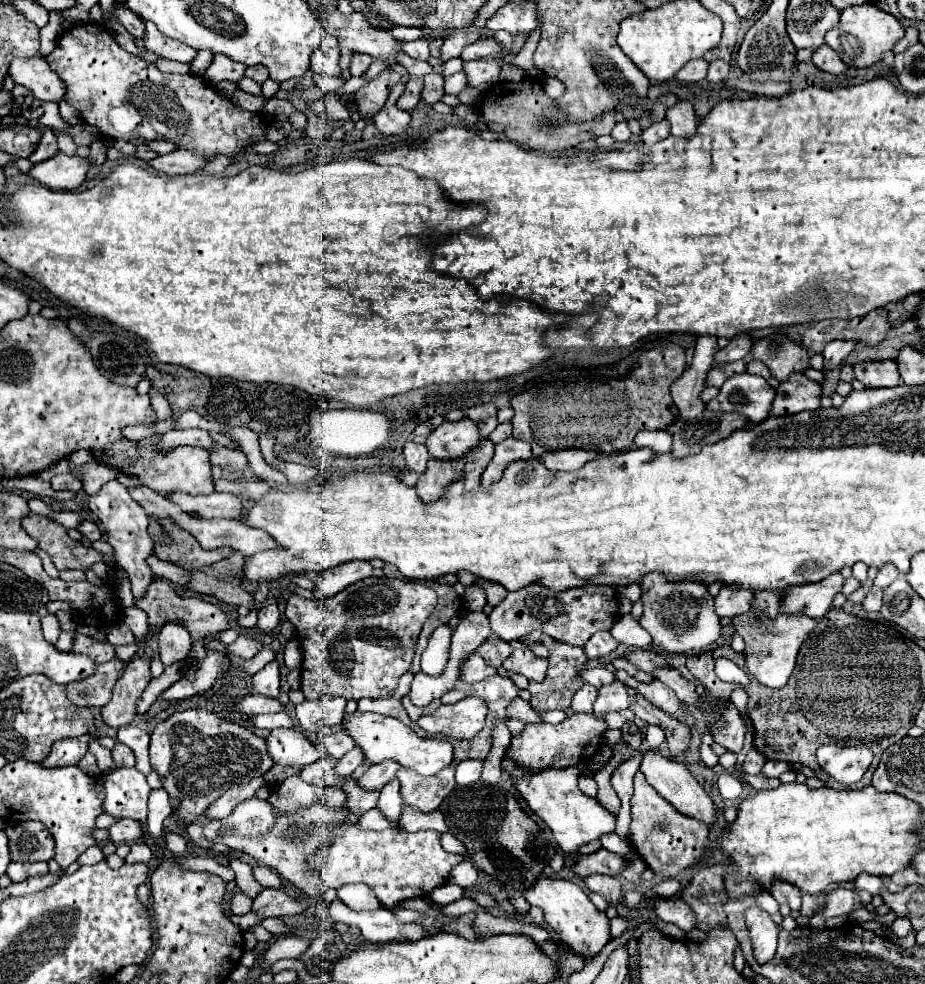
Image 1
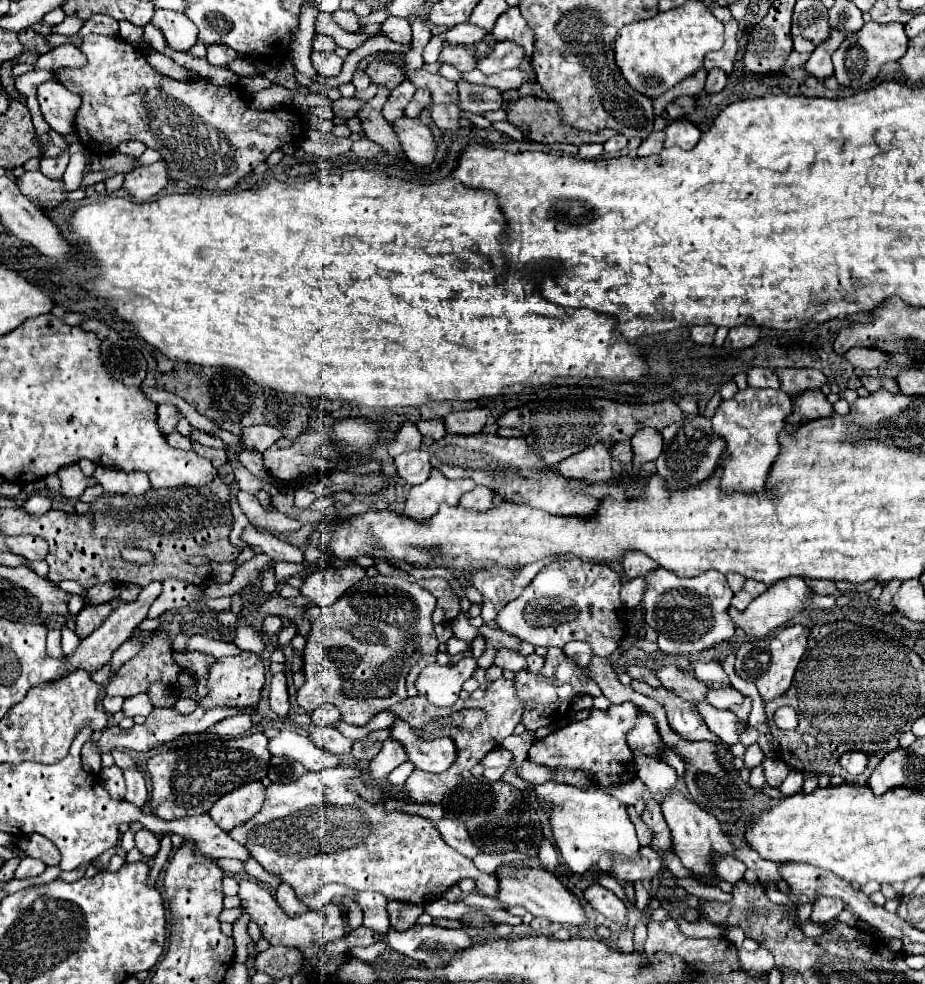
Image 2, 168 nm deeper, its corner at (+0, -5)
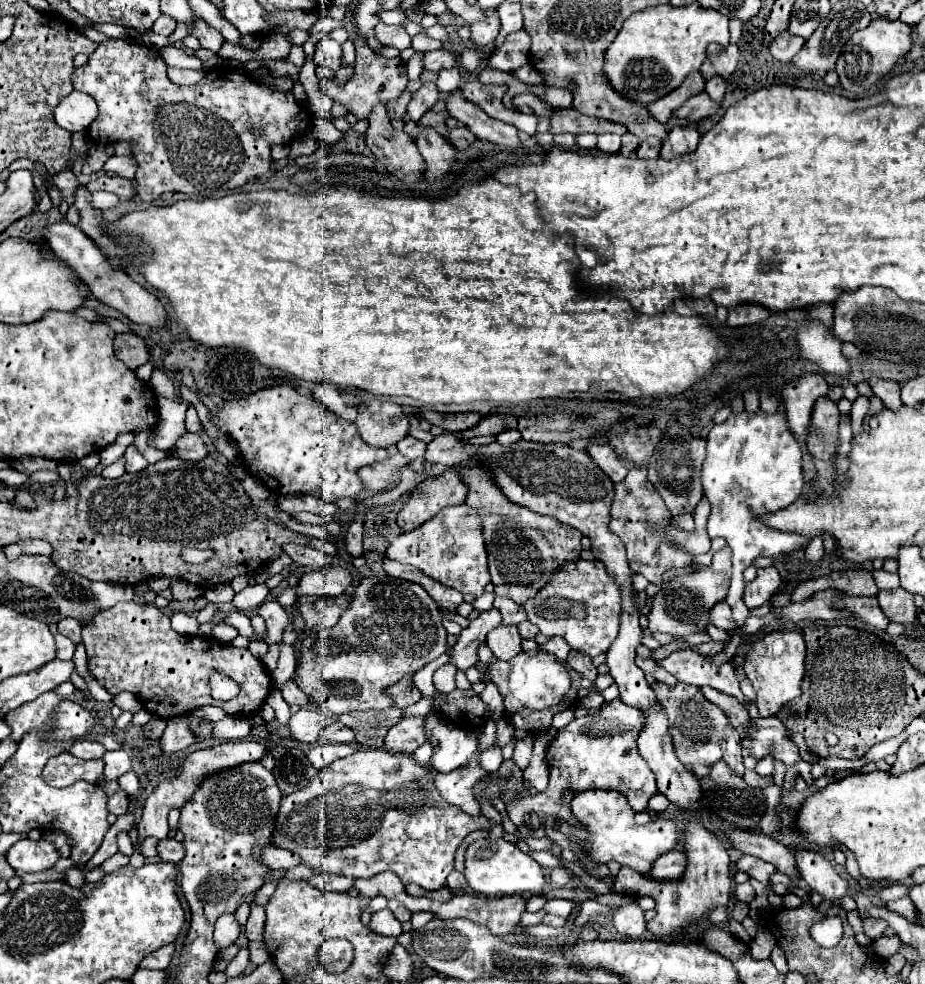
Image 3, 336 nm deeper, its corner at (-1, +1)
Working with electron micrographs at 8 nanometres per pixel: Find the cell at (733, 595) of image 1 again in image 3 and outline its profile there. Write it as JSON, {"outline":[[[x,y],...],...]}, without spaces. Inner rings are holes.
{"outline":[[[766,567],[766,569],[758,569],[758,575],[754,581],[746,583],[746,593],[744,593],[744,603],[748,609],[760,607],[764,603],[770,601],[770,597],[776,593],[776,589],[780,587],[782,577],[778,573],[776,567]]]}

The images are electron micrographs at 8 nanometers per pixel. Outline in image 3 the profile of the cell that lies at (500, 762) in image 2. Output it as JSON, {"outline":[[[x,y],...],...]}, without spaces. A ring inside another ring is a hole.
{"outline":[[[430,713],[426,719],[426,731],[430,735],[428,741],[434,745],[432,767],[442,773],[466,763],[478,747],[478,739],[472,729],[458,727],[446,717],[434,713]]]}

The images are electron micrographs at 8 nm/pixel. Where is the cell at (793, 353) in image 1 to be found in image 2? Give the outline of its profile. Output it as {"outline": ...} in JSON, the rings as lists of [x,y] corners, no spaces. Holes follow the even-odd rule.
{"outline":[[[777,369],[775,373],[781,381],[781,389],[789,395],[797,395],[807,389],[819,389],[827,381],[827,377],[817,369]]]}

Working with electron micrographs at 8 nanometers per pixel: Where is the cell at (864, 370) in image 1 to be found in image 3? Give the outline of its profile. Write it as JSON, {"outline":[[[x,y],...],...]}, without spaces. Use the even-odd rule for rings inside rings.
{"outline":[[[872,377],[870,381],[870,387],[872,391],[876,393],[876,397],[882,399],[884,407],[896,411],[902,407],[902,401],[900,401],[900,385],[896,381],[884,381],[884,379],[878,379],[878,377]]]}

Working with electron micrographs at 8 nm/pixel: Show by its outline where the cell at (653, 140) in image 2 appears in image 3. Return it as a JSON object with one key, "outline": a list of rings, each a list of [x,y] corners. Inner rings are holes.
{"outline":[[[648,137],[640,143],[638,151],[636,151],[636,157],[640,159],[658,159],[658,153],[660,153],[660,139],[656,137]]]}

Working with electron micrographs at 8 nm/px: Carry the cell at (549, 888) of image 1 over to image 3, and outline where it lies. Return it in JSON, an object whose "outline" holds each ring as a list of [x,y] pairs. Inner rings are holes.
{"outline":[[[478,839],[466,849],[464,861],[464,877],[474,893],[482,893],[486,897],[502,897],[502,895],[540,895],[546,877],[544,869],[530,857],[524,855],[514,843],[506,839]]]}

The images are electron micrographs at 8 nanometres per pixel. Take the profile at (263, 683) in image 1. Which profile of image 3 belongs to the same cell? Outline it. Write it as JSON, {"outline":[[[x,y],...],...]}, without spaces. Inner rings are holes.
{"outline":[[[288,681],[284,687],[282,687],[282,695],[284,695],[284,699],[286,699],[286,703],[288,705],[300,705],[300,707],[304,707],[306,703],[308,703],[308,695],[304,695],[298,687],[296,687],[296,683],[294,681]]]}

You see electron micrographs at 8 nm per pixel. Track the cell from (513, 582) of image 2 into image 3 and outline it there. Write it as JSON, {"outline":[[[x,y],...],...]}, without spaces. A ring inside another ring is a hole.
{"outline":[[[490,609],[480,613],[478,619],[470,621],[470,625],[466,629],[462,629],[456,645],[452,647],[452,655],[450,661],[460,669],[466,671],[468,667],[474,667],[478,663],[478,645],[486,639],[488,631],[498,627],[498,623],[502,621],[502,615],[498,609]]]}

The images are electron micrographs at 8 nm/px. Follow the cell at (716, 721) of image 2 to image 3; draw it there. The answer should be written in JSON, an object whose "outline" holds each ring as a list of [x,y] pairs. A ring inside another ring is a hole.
{"outline":[[[760,717],[754,721],[758,731],[744,739],[742,741],[742,747],[750,749],[750,753],[756,757],[756,759],[762,759],[762,757],[774,757],[774,759],[780,759],[784,765],[794,765],[800,773],[800,777],[804,777],[806,785],[818,793],[820,787],[814,785],[814,779],[810,775],[810,769],[812,765],[802,761],[800,753],[798,753],[798,747],[796,743],[792,741],[792,735],[790,731],[784,727],[784,723],[778,719],[778,717]]]}

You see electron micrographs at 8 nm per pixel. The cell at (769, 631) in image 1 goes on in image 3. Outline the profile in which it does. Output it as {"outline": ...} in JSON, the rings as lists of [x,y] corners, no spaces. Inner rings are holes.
{"outline":[[[774,631],[752,645],[752,651],[744,657],[742,667],[746,677],[754,685],[756,705],[762,717],[776,715],[786,703],[790,703],[802,693],[800,685],[804,677],[804,655],[806,645],[802,633],[798,631]]]}

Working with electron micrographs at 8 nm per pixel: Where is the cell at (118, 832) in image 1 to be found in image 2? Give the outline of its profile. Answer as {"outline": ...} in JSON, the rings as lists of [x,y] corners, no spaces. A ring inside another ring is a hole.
{"outline":[[[141,829],[135,833],[135,847],[147,857],[155,857],[159,851],[159,839],[149,829]]]}

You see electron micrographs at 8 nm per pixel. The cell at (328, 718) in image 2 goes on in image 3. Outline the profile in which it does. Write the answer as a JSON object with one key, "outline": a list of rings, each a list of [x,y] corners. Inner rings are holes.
{"outline":[[[300,709],[298,713],[294,713],[290,717],[290,737],[300,741],[300,743],[308,743],[314,745],[320,739],[320,731],[324,729],[324,719],[316,713],[316,711],[308,711],[308,709]]]}

